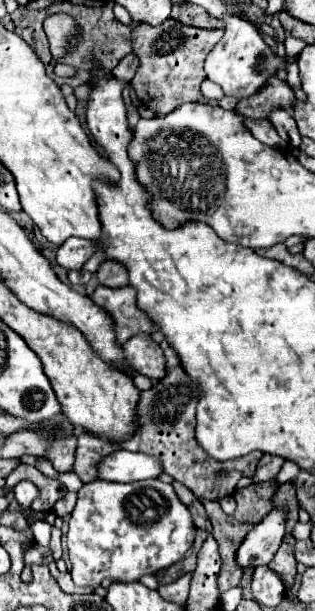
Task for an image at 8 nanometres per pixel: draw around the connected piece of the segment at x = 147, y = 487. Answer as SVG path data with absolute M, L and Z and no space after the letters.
M156 478L132 484L92 480L78 490L78 502L68 522L66 544L72 580L78 586L96 588L104 578L134 582L144 574L156 574L186 554L194 532L190 512L178 500L172 484L162 484Z

